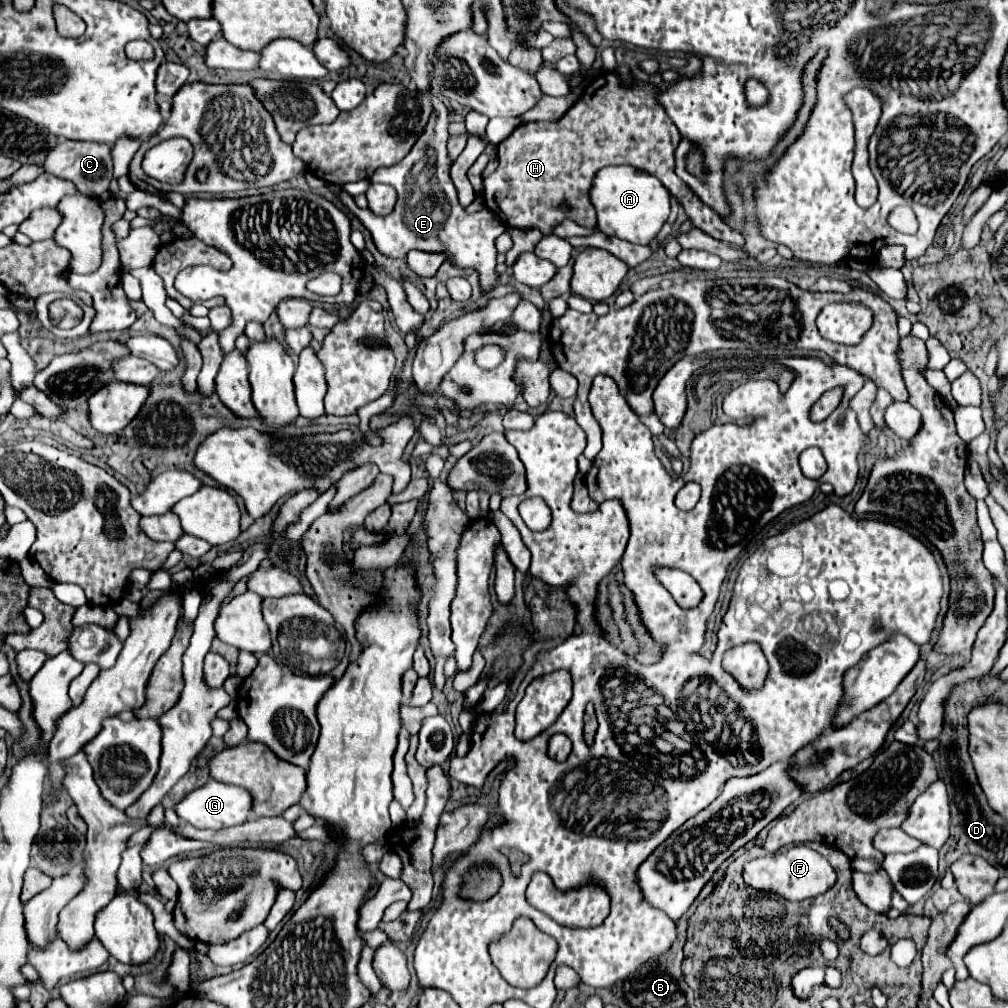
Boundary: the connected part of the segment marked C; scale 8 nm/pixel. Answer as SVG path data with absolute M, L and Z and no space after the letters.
M60 140L52 150L48 150L44 160L44 170L58 178L70 180L76 188L88 196L100 196L108 190L112 182L112 156L106 144L80 142L80 140Z

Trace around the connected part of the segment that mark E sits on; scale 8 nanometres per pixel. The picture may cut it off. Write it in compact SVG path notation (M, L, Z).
M428 94L432 100L432 116L424 128L424 132L420 134L420 138L416 140L416 144L412 146L410 154L400 160L398 164L390 166L390 168L380 168L380 182L382 184L390 184L396 188L398 192L398 202L392 214L388 216L376 216L370 210L360 210L354 202L352 196L346 194L344 190L340 190L340 198L342 202L350 208L352 214L356 214L362 224L372 232L372 238L378 246L378 250L390 258L404 258L410 250L428 250L428 252L448 252L448 258L462 268L476 268L480 272L480 284L482 290L488 292L494 288L496 284L496 246L494 240L506 230L506 226L500 222L500 218L484 208L480 212L476 212L476 218L470 218L470 214L466 214L466 210L458 204L458 196L456 196L456 188L450 180L450 158L448 158L448 150L446 150L446 142L448 142L448 110L446 106L434 98L432 94Z

